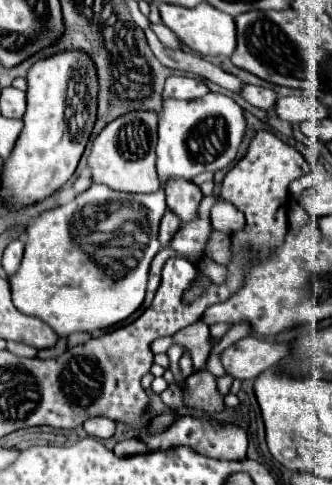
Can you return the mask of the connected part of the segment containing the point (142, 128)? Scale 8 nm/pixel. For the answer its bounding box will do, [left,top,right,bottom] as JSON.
[89,111,159,193]

